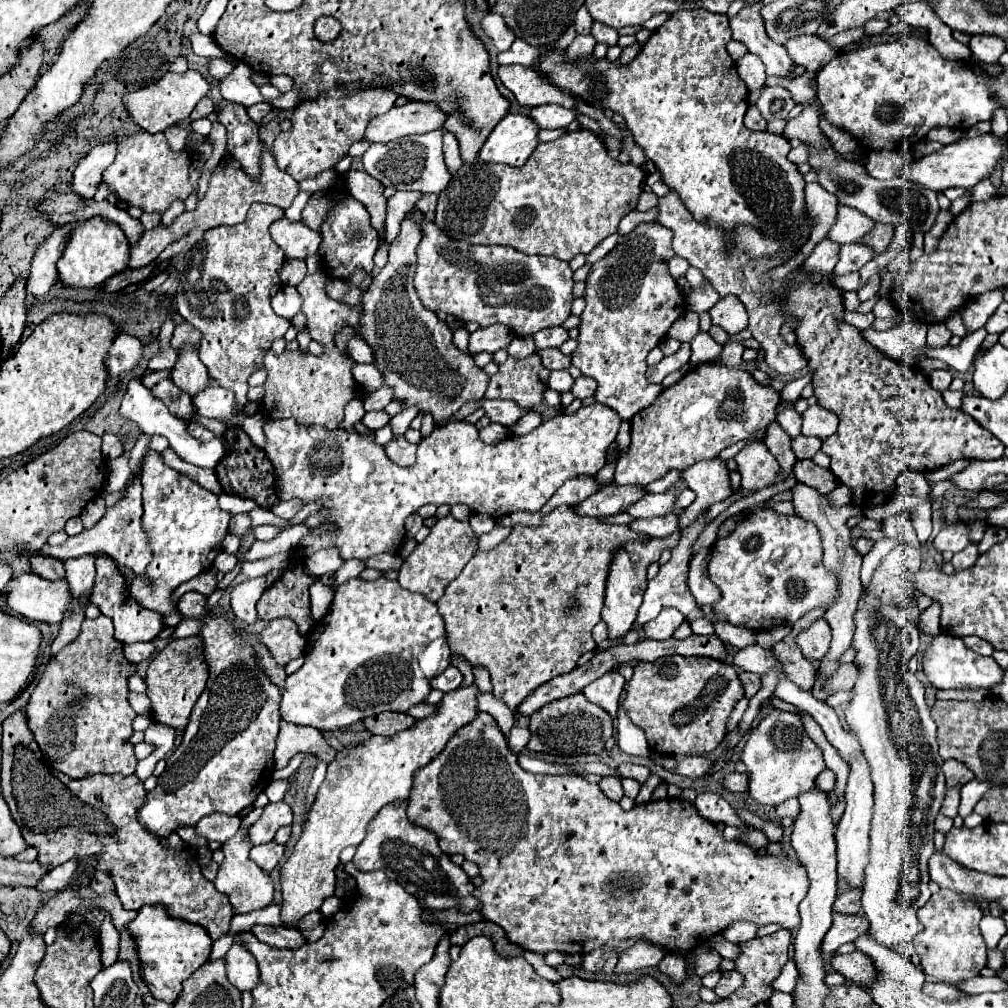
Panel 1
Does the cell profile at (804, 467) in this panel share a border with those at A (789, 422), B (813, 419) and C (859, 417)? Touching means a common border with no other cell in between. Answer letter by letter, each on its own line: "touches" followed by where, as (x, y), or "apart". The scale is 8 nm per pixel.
A: apart
B: apart
C: touches (833, 474)

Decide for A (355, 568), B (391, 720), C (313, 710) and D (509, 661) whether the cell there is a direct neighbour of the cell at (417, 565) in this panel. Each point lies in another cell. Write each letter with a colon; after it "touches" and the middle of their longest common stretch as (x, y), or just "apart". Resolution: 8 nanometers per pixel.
A: apart
B: apart
C: touches (415, 592)
D: touches (456, 577)

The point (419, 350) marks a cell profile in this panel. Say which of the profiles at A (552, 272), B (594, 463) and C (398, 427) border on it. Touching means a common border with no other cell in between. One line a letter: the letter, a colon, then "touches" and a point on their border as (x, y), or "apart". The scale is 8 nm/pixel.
A: touches (416, 269)
B: touches (445, 424)
C: touches (412, 405)

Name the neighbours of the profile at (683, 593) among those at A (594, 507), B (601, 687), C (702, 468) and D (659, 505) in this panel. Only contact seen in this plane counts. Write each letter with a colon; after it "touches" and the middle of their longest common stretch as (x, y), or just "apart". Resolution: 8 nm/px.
A: apart
B: apart
C: touches (693, 522)
D: apart

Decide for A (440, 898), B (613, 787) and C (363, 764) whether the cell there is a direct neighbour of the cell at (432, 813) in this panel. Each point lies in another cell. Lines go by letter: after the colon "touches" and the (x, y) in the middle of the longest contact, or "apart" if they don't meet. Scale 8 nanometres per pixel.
A: touches (427, 829)
B: touches (606, 795)
C: touches (437, 754)

